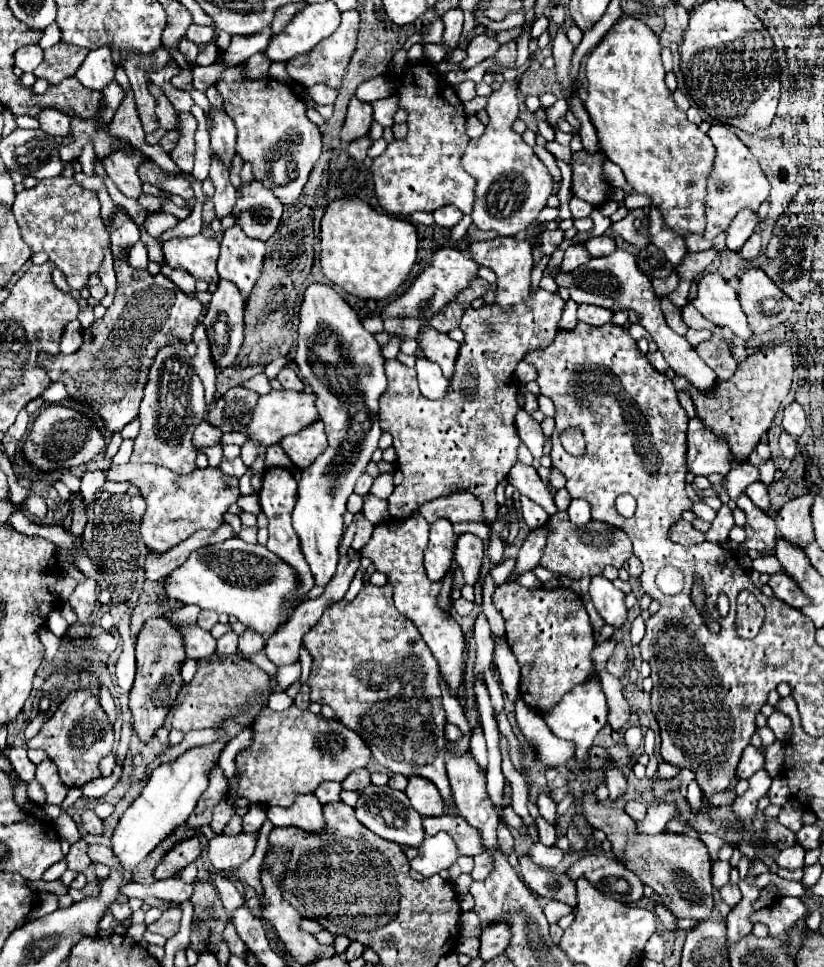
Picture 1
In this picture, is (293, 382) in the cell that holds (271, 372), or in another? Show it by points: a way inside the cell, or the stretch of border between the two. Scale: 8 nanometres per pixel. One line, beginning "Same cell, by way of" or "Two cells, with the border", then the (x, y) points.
Two cells, with the border (277, 378), (278, 372), (280, 372), (280, 370), (284, 366), (291, 364)

